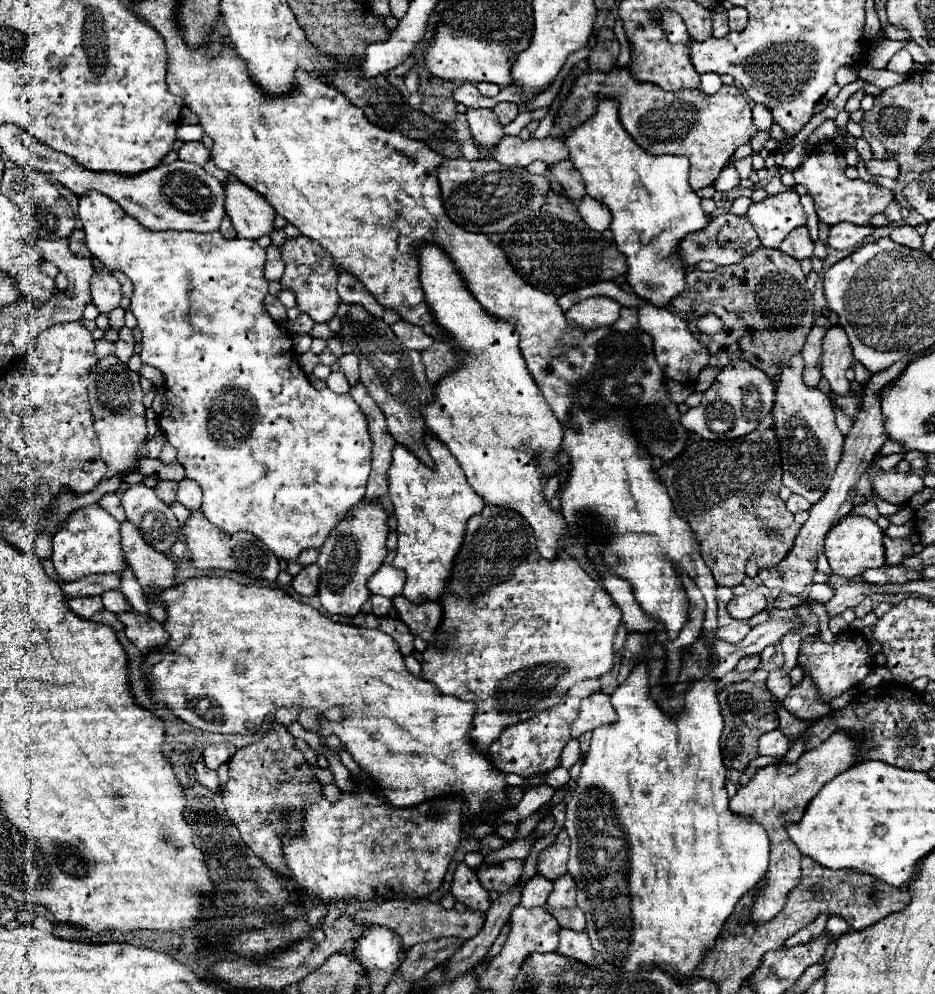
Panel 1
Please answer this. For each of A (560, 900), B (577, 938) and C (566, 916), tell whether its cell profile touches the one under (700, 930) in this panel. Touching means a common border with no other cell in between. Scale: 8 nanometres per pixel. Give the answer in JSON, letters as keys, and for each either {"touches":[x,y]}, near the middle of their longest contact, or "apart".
{"A":{"touches":[575,886]},"B":{"touches":[594,947]},"C":{"touches":[583,914]}}

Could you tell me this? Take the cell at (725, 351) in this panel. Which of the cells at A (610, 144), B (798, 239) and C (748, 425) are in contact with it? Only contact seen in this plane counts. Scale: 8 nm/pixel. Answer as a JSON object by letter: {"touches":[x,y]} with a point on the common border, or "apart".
{"A":{"touches":[681,291]},"B":{"touches":[788,254]},"C":{"touches":[751,364]}}

